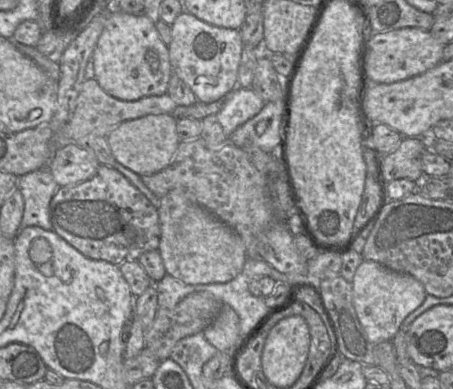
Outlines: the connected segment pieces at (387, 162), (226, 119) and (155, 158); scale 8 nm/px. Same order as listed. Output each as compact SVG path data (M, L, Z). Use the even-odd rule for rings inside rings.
M403 137L397 148L386 155L379 155L379 170L382 179L387 183L396 179L417 180L422 174L421 154L424 144L417 138Z
M236 87L221 100L223 100L223 105L216 116L227 137L257 115L265 104L251 87Z
M149 114L122 122L106 139L117 162L140 176L147 176L162 171L173 160L180 144L176 126L177 119L171 114Z

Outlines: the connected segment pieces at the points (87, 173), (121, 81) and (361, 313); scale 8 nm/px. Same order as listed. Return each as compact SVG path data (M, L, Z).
M67 142L55 151L48 170L61 187L91 179L99 166L100 163L92 152L81 148L75 142Z
M114 9L107 20L92 54L95 77L109 95L124 101L167 93L172 75L168 46L162 41L154 22L143 15Z
M362 260L351 283L356 315L374 345L391 341L404 319L424 302L427 295L423 284L410 274L392 271L375 261Z

